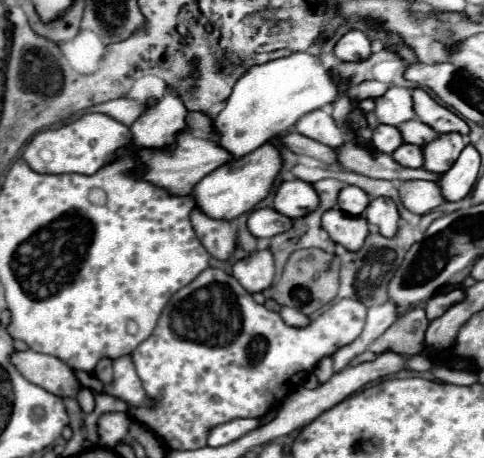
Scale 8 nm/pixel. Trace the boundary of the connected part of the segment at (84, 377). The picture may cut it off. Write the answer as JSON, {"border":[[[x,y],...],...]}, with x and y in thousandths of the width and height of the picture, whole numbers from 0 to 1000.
{"border":[[[157,810],[157,823],[161,823],[161,832],[165,832],[174,845],[182,845],[182,849],[190,849],[190,854],[198,854],[198,858],[215,858],[215,841],[211,841],[190,814]]]}

